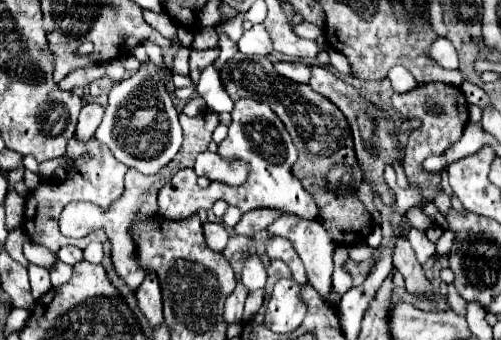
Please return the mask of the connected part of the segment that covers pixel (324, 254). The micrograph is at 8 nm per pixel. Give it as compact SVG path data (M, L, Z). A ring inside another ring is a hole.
M281 214L273 224L271 224L271 234L275 236L283 236L289 238L291 244L295 246L299 258L305 264L307 270L307 278L309 282L317 288L317 292L321 294L323 300L331 302L329 298L329 288L331 288L331 272L333 272L333 250L335 250L335 242L329 238L329 234L325 232L325 228L319 222L309 222L305 218L293 218L293 214Z

